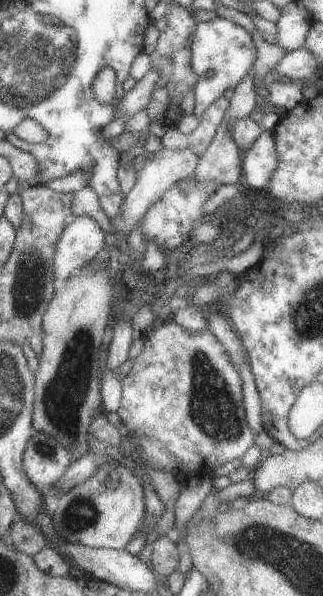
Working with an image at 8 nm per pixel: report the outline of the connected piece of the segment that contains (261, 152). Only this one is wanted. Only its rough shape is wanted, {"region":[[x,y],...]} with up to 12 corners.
{"region":[[265,131],[241,159],[253,191],[267,191],[279,157],[273,131]]}

